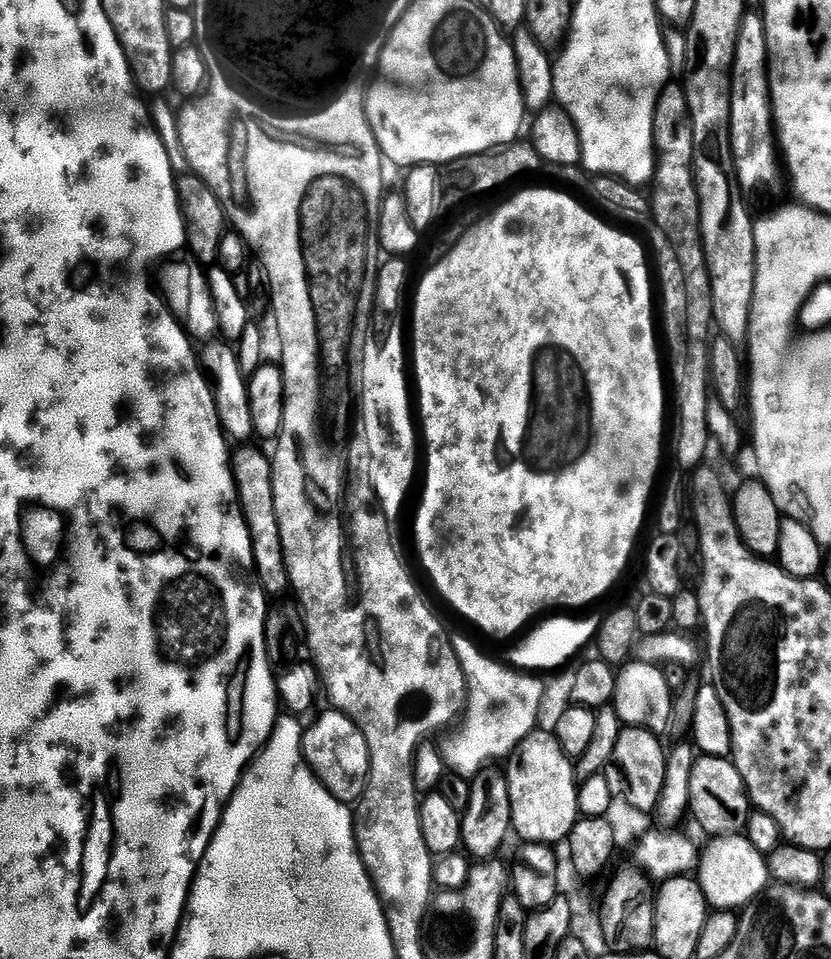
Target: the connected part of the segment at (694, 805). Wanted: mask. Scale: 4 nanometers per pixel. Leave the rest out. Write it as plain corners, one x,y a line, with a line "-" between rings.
701,755
695,761
690,774
688,807
691,818
693,816
709,832
709,837
735,836
745,831
750,801
746,786
742,782
742,774
731,759

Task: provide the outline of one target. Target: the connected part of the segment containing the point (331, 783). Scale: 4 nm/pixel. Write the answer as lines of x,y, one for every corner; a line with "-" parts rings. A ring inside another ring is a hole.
328,710
321,720
307,725
300,748
304,752
304,761
307,762
309,770
334,799
349,806
359,801
364,794
364,787
368,785
372,759
362,730
358,730
356,723
345,712

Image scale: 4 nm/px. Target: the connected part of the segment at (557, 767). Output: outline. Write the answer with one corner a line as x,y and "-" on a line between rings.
535,730
507,757
508,797
512,807
512,828
524,840
555,846
567,841
581,815
578,779
572,769
573,757
567,756
551,731

